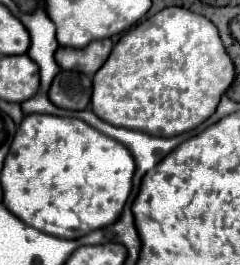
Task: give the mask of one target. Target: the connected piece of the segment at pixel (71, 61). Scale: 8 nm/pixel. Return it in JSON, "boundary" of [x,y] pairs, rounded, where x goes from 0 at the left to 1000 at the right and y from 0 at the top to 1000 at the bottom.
{"boundary":[[[404,151],[404,166],[371,166],[371,181],[246,181],[229,196],[229,226],[263,264],[396,279],[438,242],[463,181],[463,151]]]}

